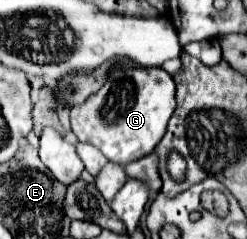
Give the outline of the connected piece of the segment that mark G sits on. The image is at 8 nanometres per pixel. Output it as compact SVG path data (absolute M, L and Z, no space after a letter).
M115 68L99 92L71 108L71 128L79 142L97 146L107 160L125 166L153 152L165 136L173 110L175 84L163 68Z

